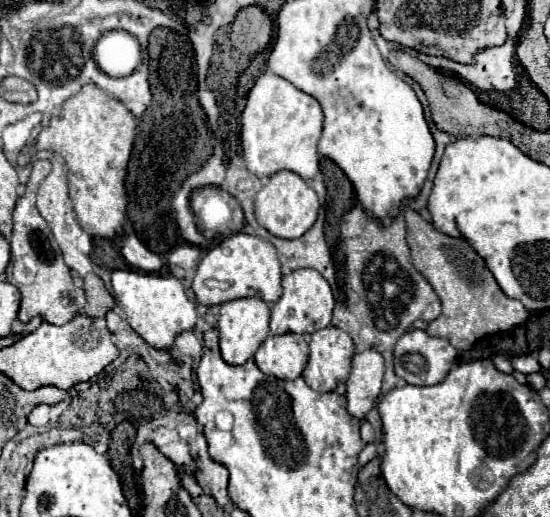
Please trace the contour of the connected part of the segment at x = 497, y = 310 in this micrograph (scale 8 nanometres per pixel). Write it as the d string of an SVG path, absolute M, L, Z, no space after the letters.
M406 209L404 219L406 241L412 251L412 265L432 285L442 301L442 313L438 319L430 321L426 329L428 335L448 339L456 351L466 351L476 339L490 333L508 331L528 319L526 307L502 293L494 275L484 265L484 259L476 255L476 251L464 239L454 239L436 231L432 223L422 219L414 209Z

